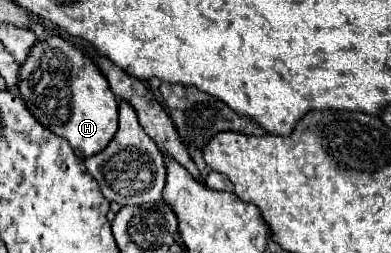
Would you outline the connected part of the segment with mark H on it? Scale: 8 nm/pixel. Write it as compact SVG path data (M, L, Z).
M48 33L46 39L36 41L26 61L20 65L16 87L26 109L36 117L36 121L58 137L64 137L78 157L90 157L100 153L118 129L118 99L112 93L106 77L100 73L100 67L92 61L92 57L88 57L82 49L68 43L60 35Z

